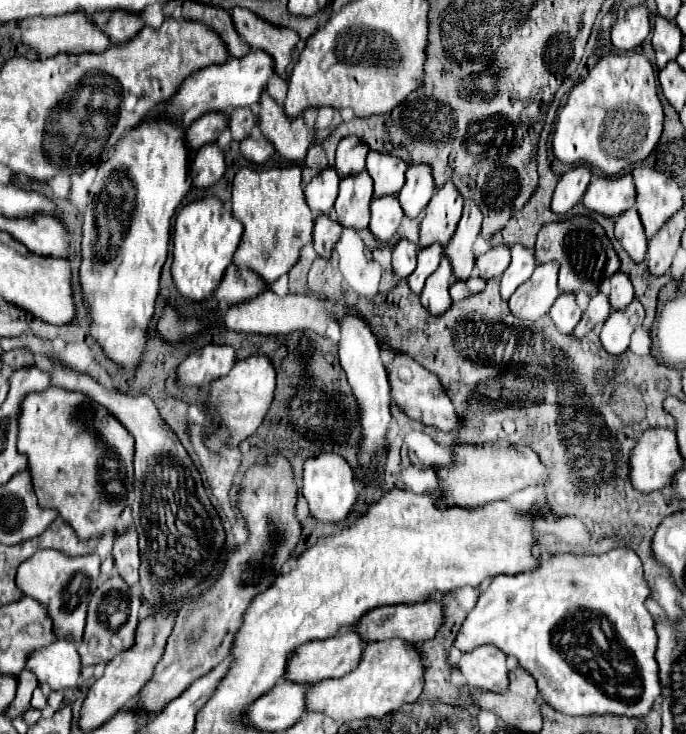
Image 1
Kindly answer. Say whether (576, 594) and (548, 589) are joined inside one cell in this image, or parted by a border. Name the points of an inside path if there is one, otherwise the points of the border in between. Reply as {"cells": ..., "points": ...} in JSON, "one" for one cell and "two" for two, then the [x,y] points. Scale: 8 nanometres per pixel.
{"cells":"one","points":[[562,590]]}

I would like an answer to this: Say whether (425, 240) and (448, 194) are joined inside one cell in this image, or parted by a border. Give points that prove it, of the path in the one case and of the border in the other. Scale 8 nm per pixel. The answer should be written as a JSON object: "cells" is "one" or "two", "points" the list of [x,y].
{"cells":"one","points":[[441,208]]}

